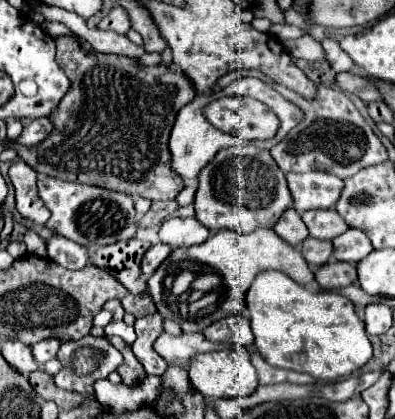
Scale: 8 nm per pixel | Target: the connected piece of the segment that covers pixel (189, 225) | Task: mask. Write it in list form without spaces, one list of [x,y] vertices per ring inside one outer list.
[[[172,217],[166,219],[160,227],[160,241],[170,247],[192,247],[206,241],[210,231],[200,225],[194,217]]]

